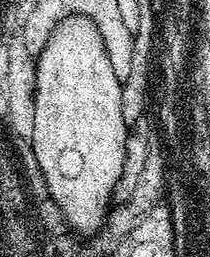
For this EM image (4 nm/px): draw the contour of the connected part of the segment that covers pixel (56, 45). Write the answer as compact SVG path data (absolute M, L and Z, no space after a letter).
M70 16L58 22L54 31L45 39L42 52L37 57L39 94L38 129L35 147L42 168L49 177L50 187L59 204L66 208L67 216L80 228L92 228L96 234L103 231L108 209L115 199L115 186L122 163L122 117L118 102L122 98L123 81L116 71L116 64L105 52L100 30L88 17Z

